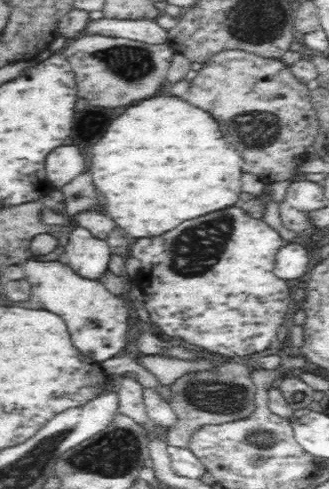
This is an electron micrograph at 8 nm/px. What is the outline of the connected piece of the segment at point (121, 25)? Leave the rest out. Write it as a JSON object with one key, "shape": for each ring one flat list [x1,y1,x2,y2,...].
{"shape":[[107,19,91,21,86,34,99,33,104,36,137,40,148,44,167,44,167,30,161,28,155,20,118,20]]}

